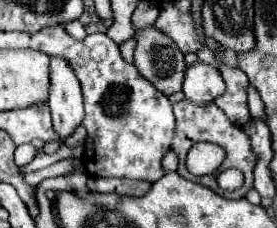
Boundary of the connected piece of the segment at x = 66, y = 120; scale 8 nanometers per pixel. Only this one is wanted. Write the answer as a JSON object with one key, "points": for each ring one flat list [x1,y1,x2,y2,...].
{"points":[[51,57,49,63,49,107,59,141,65,141,83,119,83,93,73,67,63,57]]}

